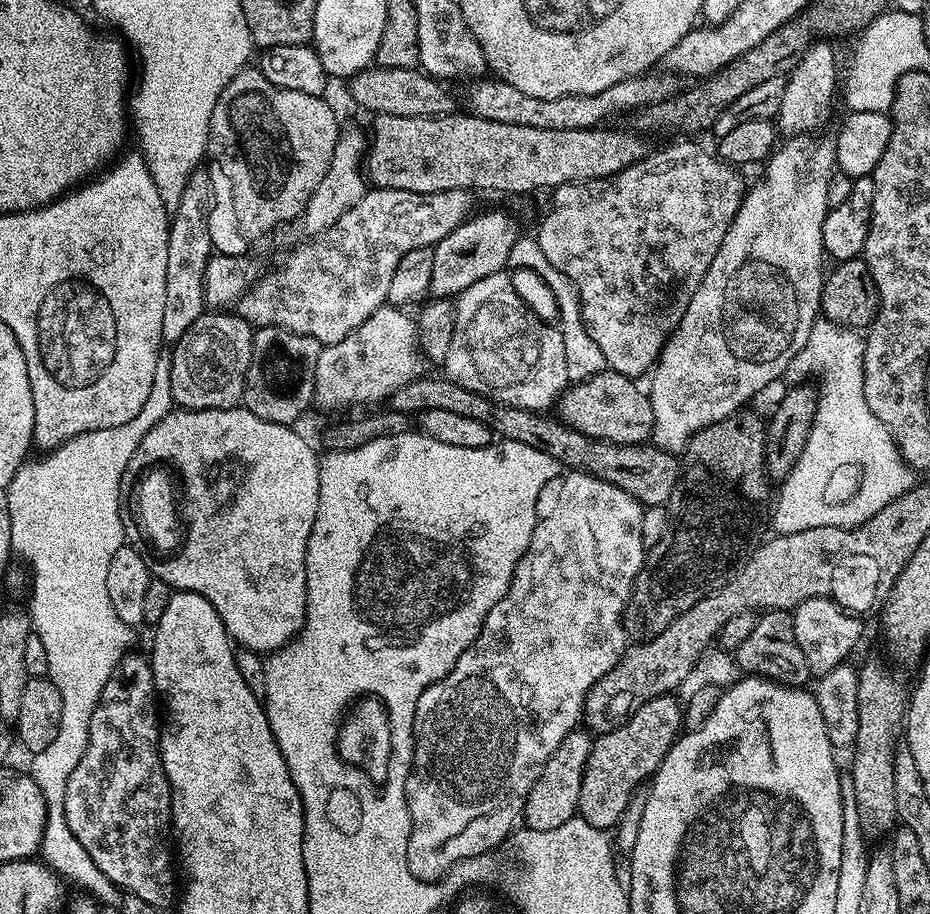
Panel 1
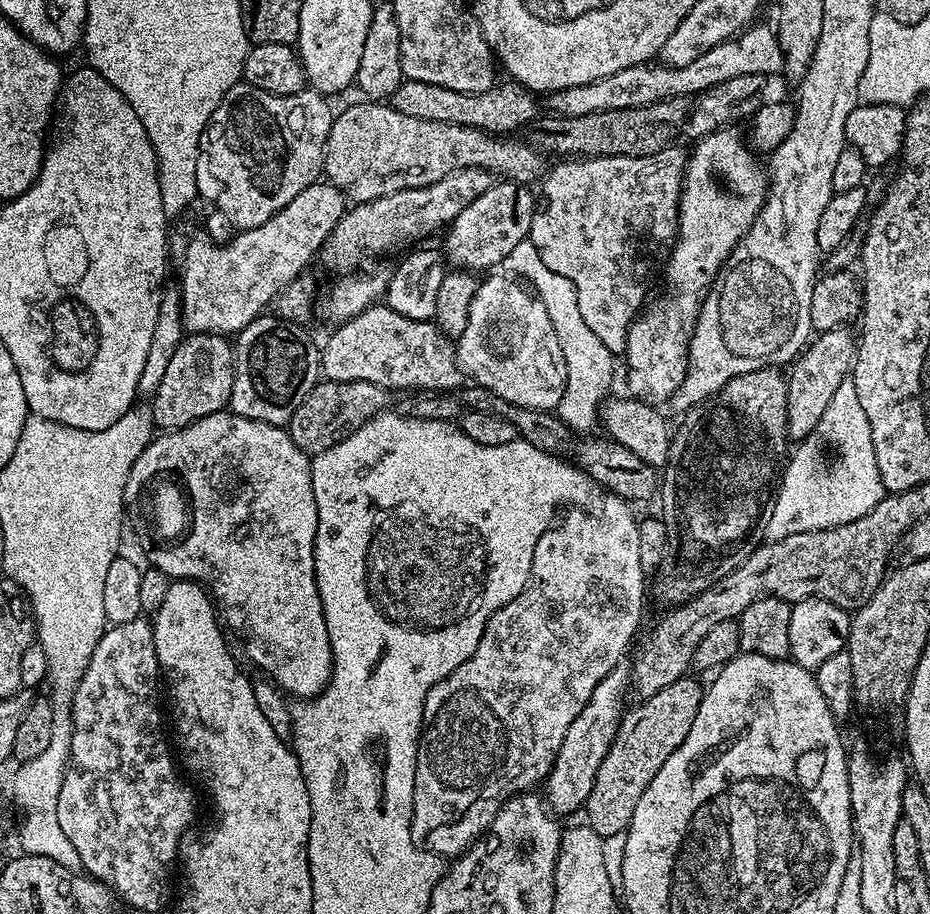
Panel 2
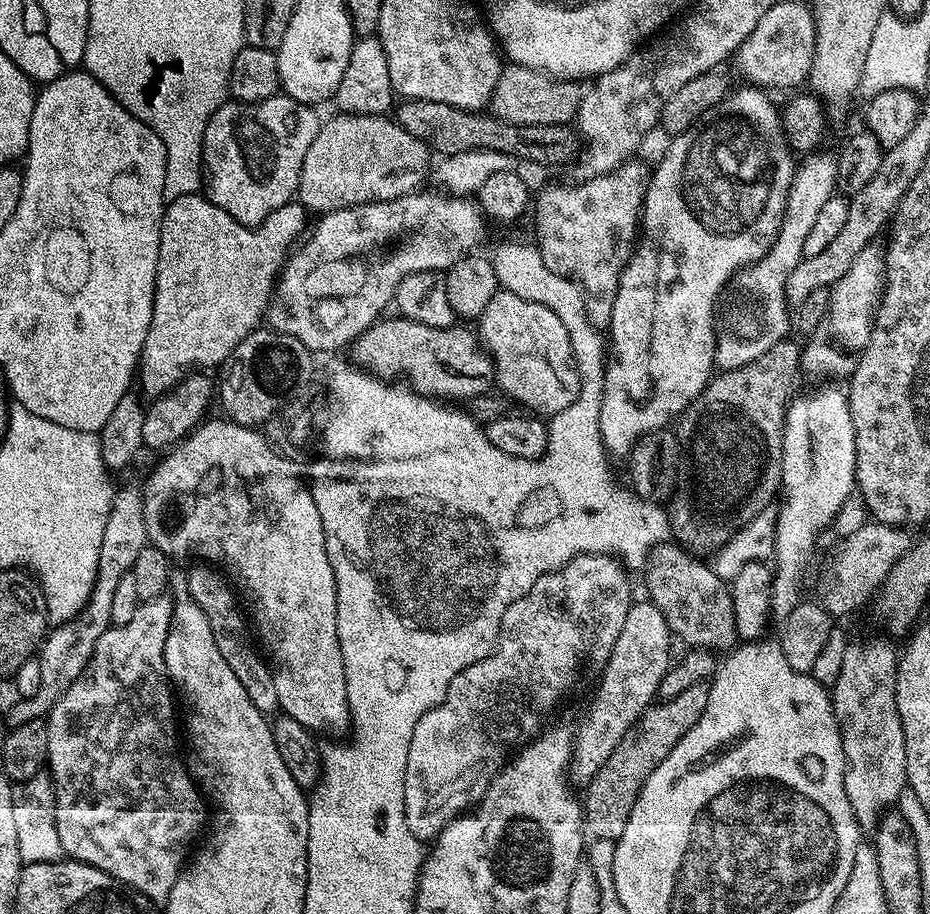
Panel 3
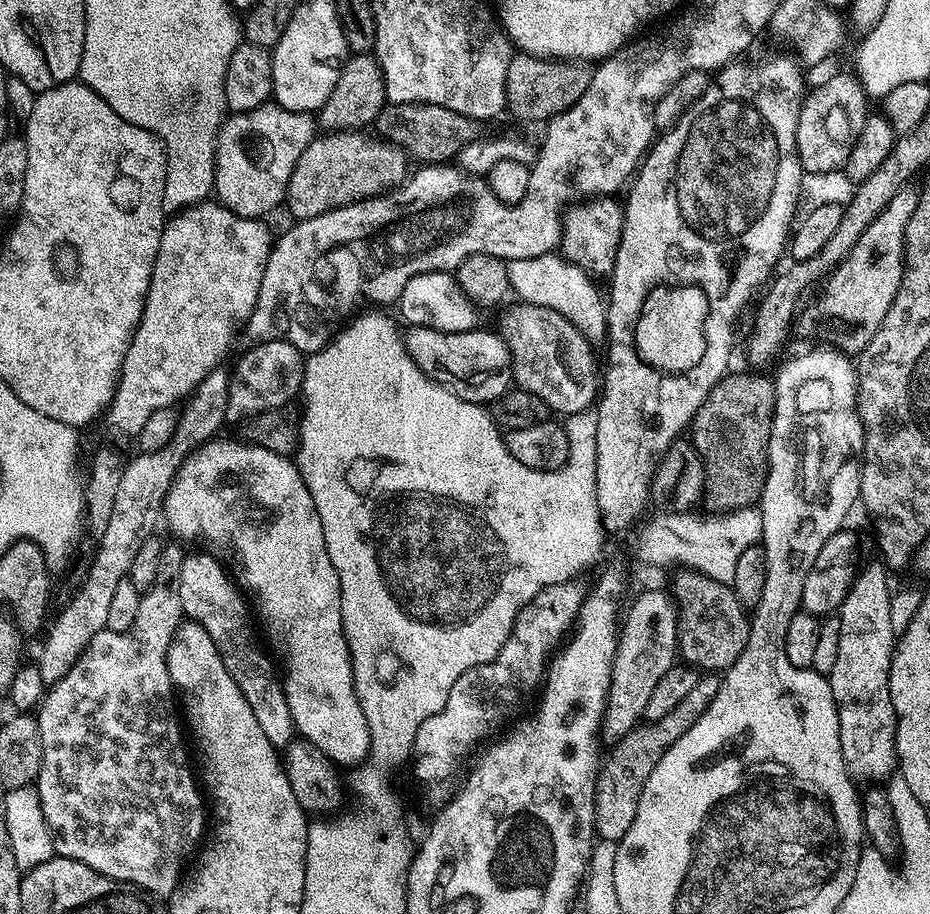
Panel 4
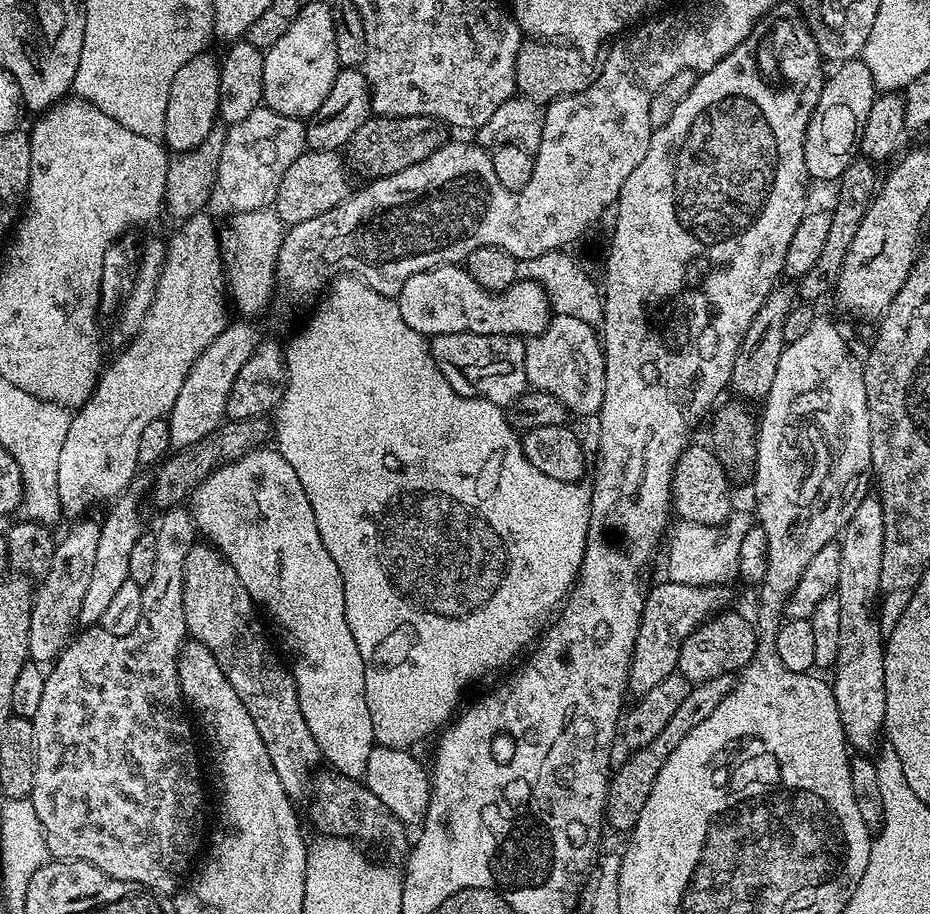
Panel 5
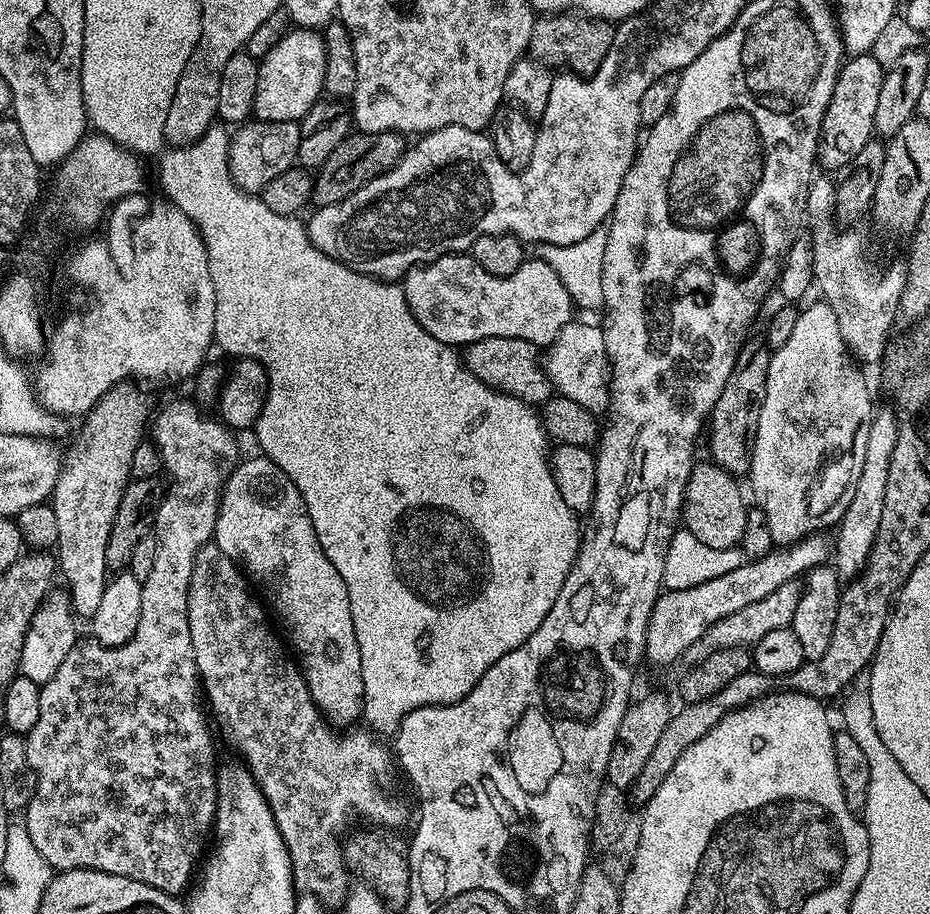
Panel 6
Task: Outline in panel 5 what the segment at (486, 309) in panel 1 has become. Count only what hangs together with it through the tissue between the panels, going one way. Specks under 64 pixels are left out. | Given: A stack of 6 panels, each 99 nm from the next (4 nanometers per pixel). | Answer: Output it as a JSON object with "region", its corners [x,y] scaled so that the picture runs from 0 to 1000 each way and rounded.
{"region":[[[595,345],[587,361],[571,369],[565,375],[563,382],[566,383],[566,414],[575,428],[596,431],[596,435],[600,435],[600,440],[604,440],[604,444],[609,444],[612,452],[619,454],[620,451],[624,455],[637,456],[644,452],[649,430],[649,382],[640,358],[619,348]]]}

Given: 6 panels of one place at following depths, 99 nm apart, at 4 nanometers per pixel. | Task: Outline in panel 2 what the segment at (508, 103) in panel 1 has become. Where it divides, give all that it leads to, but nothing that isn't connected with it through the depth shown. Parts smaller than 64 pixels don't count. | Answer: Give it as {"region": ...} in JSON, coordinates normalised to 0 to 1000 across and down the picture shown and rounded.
{"region":[[[816,26],[801,31],[796,38],[759,55],[759,59],[746,63],[746,68],[732,74],[720,74],[717,70],[709,68],[701,71],[687,70],[673,77],[665,77],[665,81],[643,85],[633,92],[613,94],[595,101],[588,106],[589,114],[594,117],[590,119],[599,127],[626,129],[626,125],[647,125],[652,120],[689,118],[696,114],[723,109],[727,105],[747,107],[760,96],[767,96],[795,83],[829,85],[833,79],[838,80],[843,73],[843,56],[839,53],[839,44],[833,34],[829,30]]]}

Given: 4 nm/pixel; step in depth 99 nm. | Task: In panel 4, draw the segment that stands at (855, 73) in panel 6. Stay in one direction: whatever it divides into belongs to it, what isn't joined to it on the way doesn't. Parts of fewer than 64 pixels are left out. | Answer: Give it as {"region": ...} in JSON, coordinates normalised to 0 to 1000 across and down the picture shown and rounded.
{"region":[[[916,79],[899,81],[866,104],[856,143],[856,163],[863,189],[892,190],[906,185],[933,126],[933,114],[935,109],[924,84]]]}

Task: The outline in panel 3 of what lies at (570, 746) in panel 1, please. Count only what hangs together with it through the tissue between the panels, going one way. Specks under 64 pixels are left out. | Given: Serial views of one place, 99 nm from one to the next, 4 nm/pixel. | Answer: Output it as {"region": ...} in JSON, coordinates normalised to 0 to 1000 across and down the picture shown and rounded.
{"region":[[[696,654],[685,655],[673,672],[673,681],[665,693],[665,702],[660,702],[660,711],[647,729],[646,735],[649,736],[641,748],[632,780],[624,792],[624,799],[618,800],[613,841],[616,859],[630,860],[634,857],[639,847],[652,838],[652,829],[660,825],[660,816],[673,807],[673,799],[677,799],[689,781],[701,774],[706,765],[708,751],[724,721],[723,702],[725,695],[708,663]]]}

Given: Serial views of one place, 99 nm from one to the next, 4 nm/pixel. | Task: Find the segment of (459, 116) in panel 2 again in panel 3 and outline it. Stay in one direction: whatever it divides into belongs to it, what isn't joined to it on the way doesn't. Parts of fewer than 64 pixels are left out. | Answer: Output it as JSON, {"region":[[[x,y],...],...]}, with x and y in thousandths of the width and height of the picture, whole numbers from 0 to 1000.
{"region":[[[543,69],[527,111],[528,126],[557,138],[614,137],[626,116],[629,97],[618,88],[603,88],[560,70]]]}

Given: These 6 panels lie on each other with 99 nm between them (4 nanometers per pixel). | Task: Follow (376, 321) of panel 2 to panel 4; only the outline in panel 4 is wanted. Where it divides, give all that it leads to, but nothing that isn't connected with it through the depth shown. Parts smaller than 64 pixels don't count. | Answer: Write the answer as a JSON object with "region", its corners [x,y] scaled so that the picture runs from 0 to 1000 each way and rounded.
{"region":[[[443,357],[438,360],[437,375],[439,386],[463,416],[492,431],[492,435],[525,444],[552,423],[551,388],[541,367],[516,362],[476,363]]]}

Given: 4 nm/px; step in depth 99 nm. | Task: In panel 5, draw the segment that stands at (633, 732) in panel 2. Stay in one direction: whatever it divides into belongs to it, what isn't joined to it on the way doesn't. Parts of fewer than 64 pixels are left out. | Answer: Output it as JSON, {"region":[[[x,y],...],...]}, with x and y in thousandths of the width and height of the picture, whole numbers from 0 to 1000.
{"region":[[[788,736],[773,737],[770,742],[761,745],[745,747],[741,752],[738,764],[733,767],[733,772],[729,772],[728,779],[716,790],[714,798],[703,806],[703,812],[695,812],[685,823],[678,824],[674,828],[675,833],[667,841],[657,846],[654,856],[654,876],[649,879],[649,895],[655,907],[662,910],[678,911],[680,906],[686,899],[686,894],[690,891],[690,882],[695,882],[695,873],[699,873],[699,864],[703,864],[703,856],[708,851],[708,842],[716,834],[716,829],[746,799],[746,794],[752,794],[754,790],[759,790],[763,781],[768,781],[772,768],[785,759],[785,755],[791,748],[792,741]]]}

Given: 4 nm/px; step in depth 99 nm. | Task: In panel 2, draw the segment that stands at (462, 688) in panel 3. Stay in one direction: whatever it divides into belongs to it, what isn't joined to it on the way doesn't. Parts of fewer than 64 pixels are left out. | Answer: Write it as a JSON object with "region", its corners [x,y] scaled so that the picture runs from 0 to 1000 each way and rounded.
{"region":[[[655,542],[654,548],[646,554],[645,560],[635,565],[628,558],[615,558],[606,570],[595,572],[583,589],[578,589],[578,597],[574,597],[574,615],[570,619],[570,632],[557,650],[544,663],[540,663],[523,681],[518,698],[514,702],[514,711],[497,724],[478,744],[471,746],[462,755],[456,769],[456,800],[452,802],[452,815],[447,826],[445,842],[445,877],[443,879],[443,916],[452,928],[466,932],[468,937],[489,939],[502,932],[517,915],[524,910],[531,899],[535,886],[551,871],[560,870],[577,860],[584,859],[589,852],[589,844],[594,841],[596,829],[600,825],[600,816],[604,816],[604,807],[609,807],[609,799],[622,781],[626,781],[626,772],[634,768],[634,759],[639,759],[639,751],[660,733],[660,729],[672,721],[671,712],[680,705],[684,690],[688,687],[688,673],[692,670],[692,635],[695,627],[690,624],[690,614],[686,606],[686,565],[678,560],[676,548],[665,543]]]}

